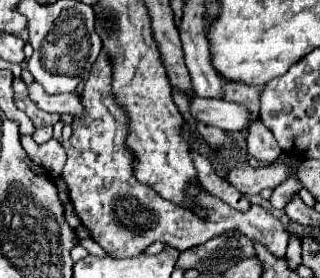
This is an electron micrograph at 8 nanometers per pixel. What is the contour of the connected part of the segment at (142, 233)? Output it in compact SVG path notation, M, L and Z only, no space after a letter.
M102 48L100 50L100 56L96 58L96 62L92 64L92 70L90 70L90 76L86 80L86 86L84 86L84 94L82 94L82 104L86 108L86 114L84 116L74 116L74 122L72 122L72 138L70 140L64 140L62 146L68 154L68 160L66 160L66 166L64 166L64 172L62 172L62 178L66 180L68 184L68 190L70 190L70 200L76 208L76 214L78 218L82 220L82 224L90 230L90 236L106 250L110 252L114 258L130 258L130 256L138 256L142 254L142 250L152 244L152 242L164 242L168 246L174 246L176 250L188 250L188 248L194 248L198 244L204 244L206 240L214 238L214 236L220 236L224 232L230 232L230 230L238 230L242 234L246 234L248 238L256 240L256 242L262 242L272 254L276 256L284 256L286 254L286 244L288 244L288 230L280 224L278 218L270 216L262 206L258 204L252 204L246 212L240 212L240 210L234 210L230 208L228 204L224 204L220 198L208 194L202 186L188 186L188 192L196 196L198 204L202 206L204 214L206 216L200 216L196 214L194 210L190 210L188 206L180 206L180 204L174 204L174 202L168 202L164 200L154 188L150 188L148 184L140 184L134 176L134 166L136 166L136 158L134 154L126 148L126 136L128 136L128 114L126 110L116 102L114 98L114 92L112 92L112 66L110 66L110 56L108 52Z

